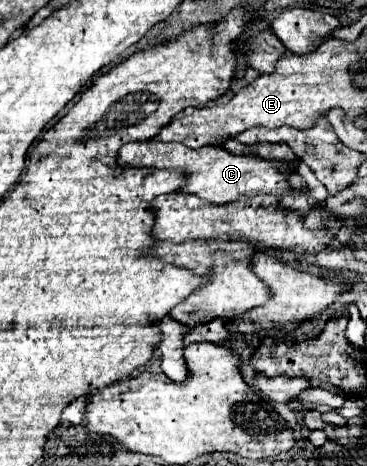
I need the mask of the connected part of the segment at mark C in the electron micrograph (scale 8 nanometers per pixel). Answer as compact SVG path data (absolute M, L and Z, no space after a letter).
M129 142L121 148L119 164L121 166L129 164L135 168L163 168L163 170L185 168L187 184L181 188L181 192L195 194L213 204L225 204L225 202L237 200L241 196L291 194L293 188L289 184L289 174L297 170L297 162L231 154L221 146L205 146L205 148L193 150L181 142Z

